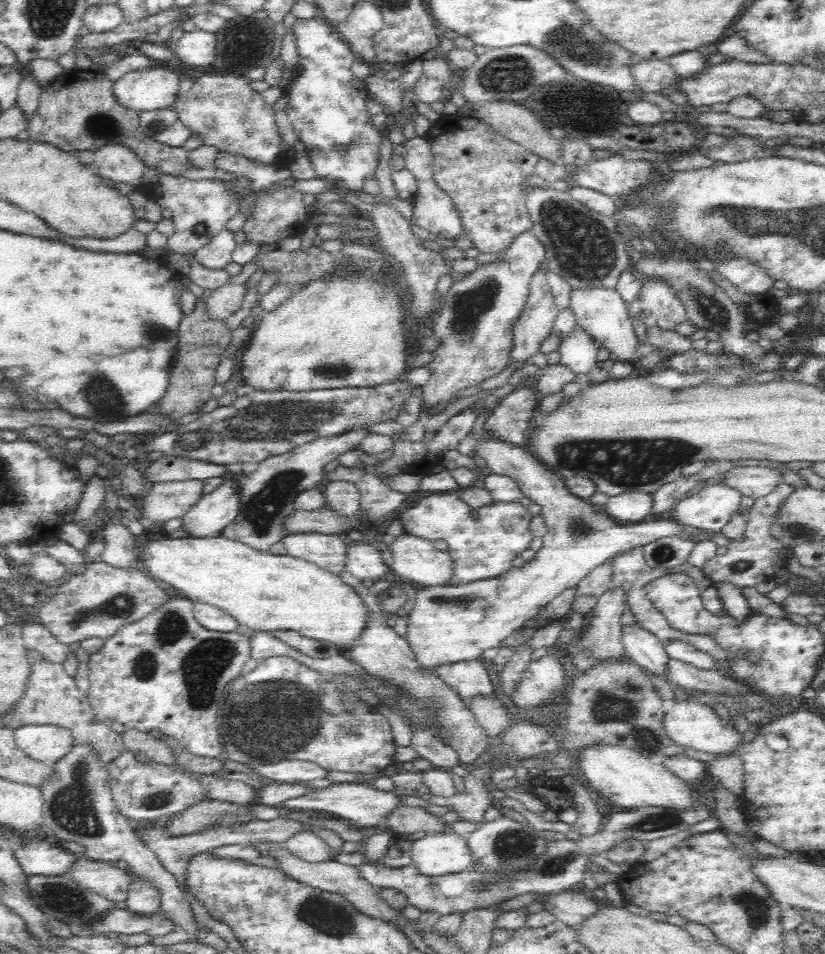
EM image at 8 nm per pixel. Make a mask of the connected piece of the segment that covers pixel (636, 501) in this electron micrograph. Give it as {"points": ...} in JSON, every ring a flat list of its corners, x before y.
{"points":[[643,490,622,492,610,497,602,507,604,512,615,522,622,525,640,523,652,514,653,495]]}

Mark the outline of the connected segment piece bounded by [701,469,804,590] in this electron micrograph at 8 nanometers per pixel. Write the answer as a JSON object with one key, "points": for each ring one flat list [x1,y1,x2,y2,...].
{"points":[[789,469,783,470,781,474,781,481,776,484,776,486,774,486,774,490,772,490,770,494,763,496,761,499,755,499,750,509,750,517,749,521,747,522,746,536,744,537,744,540,741,543,734,543,734,541,729,541,729,543,727,544,726,554,722,556,716,555,714,558,712,558,712,560,709,560,701,568,702,573,704,573,704,577,710,580,710,583,714,583,715,585,720,583,730,583,731,585,736,586,736,588,742,590,742,588,756,588,756,586,760,583,764,583,775,578,775,564,778,564,778,562,782,562,784,564,785,562,781,561,780,557,776,555,776,550,780,550,780,548,782,548,782,545,780,544,780,541,774,539,774,537,770,535,770,530,771,525,774,522,774,516,776,516,776,512,778,512,778,506,782,504,782,500,786,500,786,496,788,496,790,492,794,492,794,489,804,488,804,483,796,484,794,480,794,472,791,472,791,470]]}

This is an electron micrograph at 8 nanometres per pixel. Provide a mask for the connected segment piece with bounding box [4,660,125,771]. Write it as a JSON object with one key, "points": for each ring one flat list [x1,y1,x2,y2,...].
{"points":[[46,660,31,663,31,673,22,698,14,709,14,714,4,720,4,727,12,731,26,724,48,724,66,728,72,736,73,748,89,748,98,756,106,771,125,751,123,737,96,720,89,698,78,691,74,678,66,674,62,664]]}

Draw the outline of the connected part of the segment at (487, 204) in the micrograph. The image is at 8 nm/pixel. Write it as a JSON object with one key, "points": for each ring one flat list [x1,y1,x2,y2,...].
{"points":[[450,114,442,116,428,130,425,139,431,144,435,156,433,177,436,184,453,200,462,223,462,236,466,237,480,254,499,254,507,251,512,242,522,234,532,232,533,222,527,207,527,198,536,185,523,185,535,174,540,158,524,146,502,136,489,124,475,116]]}

